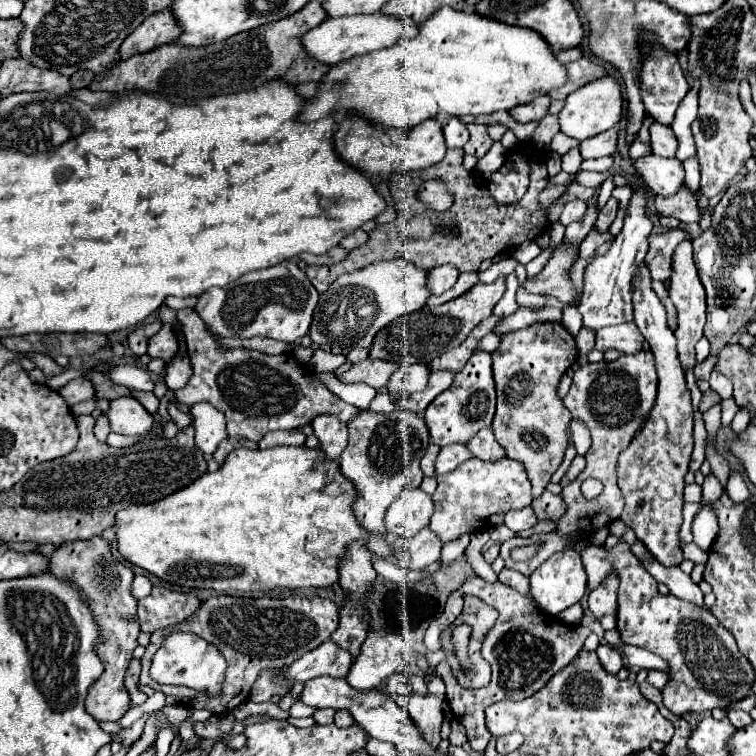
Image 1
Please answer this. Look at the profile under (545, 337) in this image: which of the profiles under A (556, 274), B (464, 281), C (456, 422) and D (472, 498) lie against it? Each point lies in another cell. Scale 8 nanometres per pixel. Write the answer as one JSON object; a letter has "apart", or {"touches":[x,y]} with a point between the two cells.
{"A":"apart","B":"apart","C":{"touches":[495,388]},"D":{"touches":[525,471]}}

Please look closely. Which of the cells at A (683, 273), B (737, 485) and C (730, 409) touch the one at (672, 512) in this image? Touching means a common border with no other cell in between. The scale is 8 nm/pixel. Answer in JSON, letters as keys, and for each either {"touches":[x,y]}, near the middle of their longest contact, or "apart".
{"A":{"touches":[677,353]},"B":"apart","C":"apart"}

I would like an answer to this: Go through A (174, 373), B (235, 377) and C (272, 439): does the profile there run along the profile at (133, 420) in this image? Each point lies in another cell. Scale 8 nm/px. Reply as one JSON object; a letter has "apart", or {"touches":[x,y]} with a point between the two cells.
{"A":"apart","B":"apart","C":"apart"}

